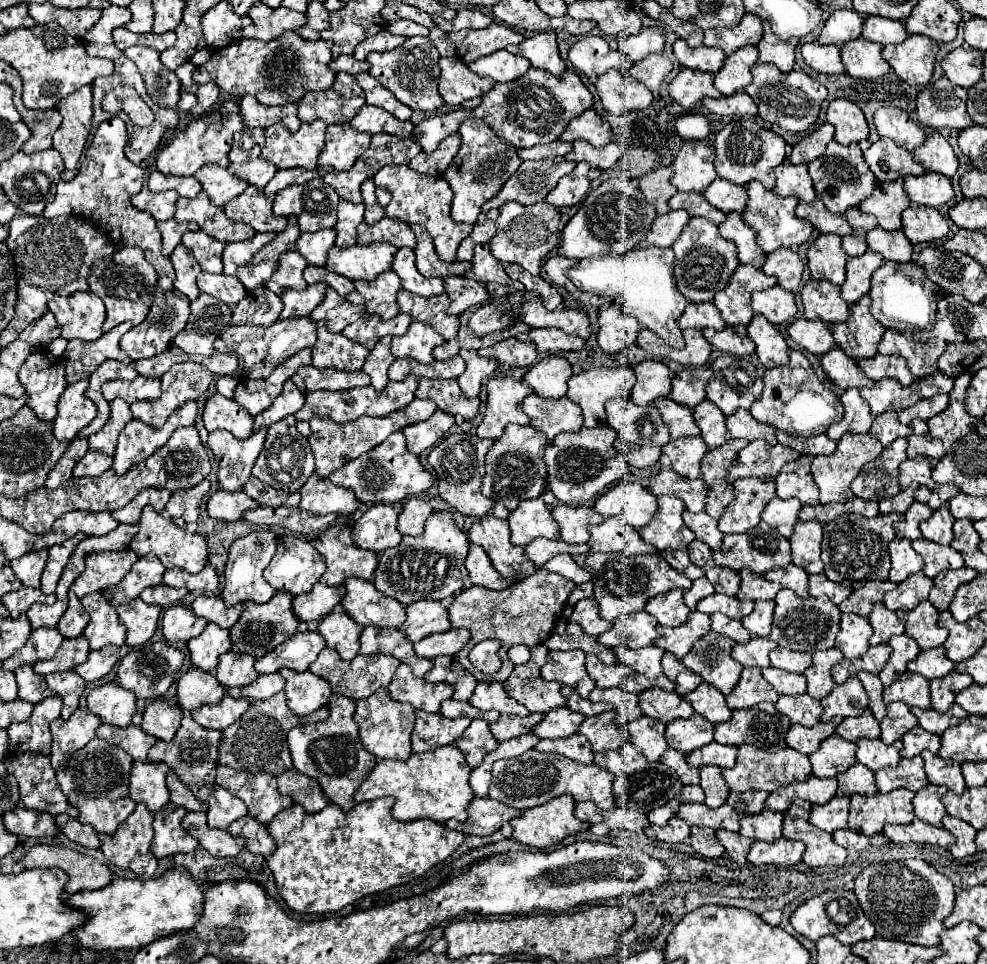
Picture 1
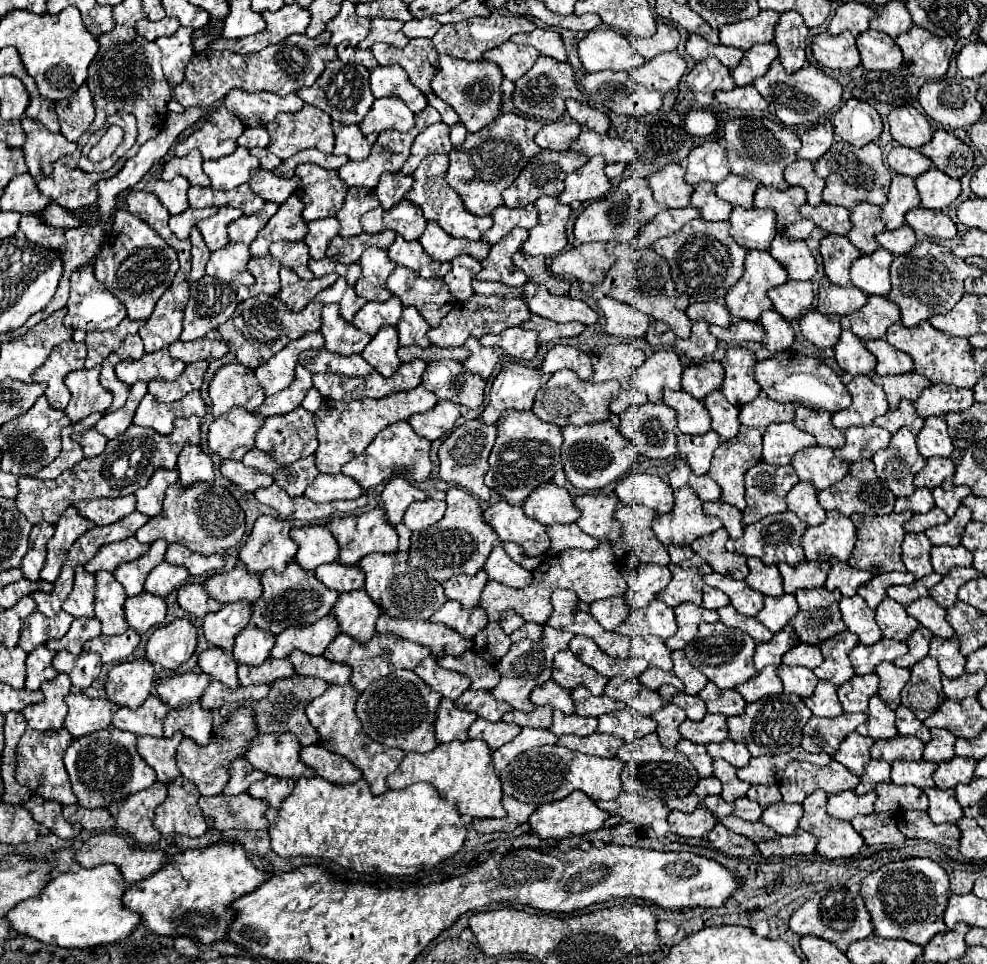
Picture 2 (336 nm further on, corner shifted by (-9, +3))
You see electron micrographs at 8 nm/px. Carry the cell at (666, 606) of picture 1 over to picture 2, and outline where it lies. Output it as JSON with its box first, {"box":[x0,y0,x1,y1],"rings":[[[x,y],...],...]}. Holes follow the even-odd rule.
{"box":[656,547,712,607],"rings":[[[668,547],[668,553],[672,581],[660,595],[656,595],[656,599],[664,601],[668,607],[678,607],[680,603],[702,605],[704,575],[712,571],[710,565],[690,547]]]}

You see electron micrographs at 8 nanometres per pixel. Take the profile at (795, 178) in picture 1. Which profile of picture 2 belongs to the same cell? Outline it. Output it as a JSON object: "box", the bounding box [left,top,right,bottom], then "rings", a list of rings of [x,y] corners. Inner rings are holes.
{"box":[784,159,824,205],"rings":[[[796,159],[792,165],[788,165],[784,169],[784,179],[790,187],[804,187],[806,193],[808,193],[808,203],[810,205],[820,205],[822,203],[824,181],[814,173],[810,161]]]}

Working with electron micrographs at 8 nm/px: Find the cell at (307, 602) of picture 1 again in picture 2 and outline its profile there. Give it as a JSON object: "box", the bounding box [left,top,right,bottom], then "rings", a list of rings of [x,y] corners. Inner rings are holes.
{"box":[314,563,364,593],"rings":[[[330,563],[330,565],[320,565],[314,571],[314,575],[328,589],[334,589],[338,593],[364,589],[364,573],[360,571],[360,567],[344,567],[340,563]]]}

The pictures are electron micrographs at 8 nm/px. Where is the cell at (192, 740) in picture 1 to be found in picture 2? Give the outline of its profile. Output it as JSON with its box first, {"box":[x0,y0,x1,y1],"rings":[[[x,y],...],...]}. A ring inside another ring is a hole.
{"box":[164,703,212,747],"rings":[[[200,703],[170,711],[164,719],[164,737],[172,737],[178,731],[200,747],[208,745],[212,735],[212,713],[204,711]]]}

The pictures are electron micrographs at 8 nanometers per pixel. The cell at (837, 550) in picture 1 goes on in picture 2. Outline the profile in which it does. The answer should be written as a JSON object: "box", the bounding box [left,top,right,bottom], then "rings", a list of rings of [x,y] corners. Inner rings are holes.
{"box":[848,511,912,573],"rings":[[[910,511],[904,513],[890,513],[890,515],[866,515],[856,513],[852,515],[852,523],[856,525],[856,545],[852,551],[852,557],[848,559],[850,567],[868,571],[868,573],[886,573],[886,571],[906,571],[902,559],[900,559],[900,545],[904,539],[902,523],[912,517]]]}

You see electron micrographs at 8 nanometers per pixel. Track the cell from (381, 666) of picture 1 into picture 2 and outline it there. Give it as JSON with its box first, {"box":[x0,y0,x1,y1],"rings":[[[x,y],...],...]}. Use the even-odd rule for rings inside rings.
{"box":[324,633,428,693],"rings":[[[338,633],[336,639],[328,645],[324,657],[328,661],[340,661],[340,663],[346,663],[352,667],[352,675],[350,675],[350,685],[354,689],[358,689],[360,693],[376,679],[380,677],[386,677],[390,673],[394,673],[396,669],[414,669],[416,665],[420,665],[420,661],[424,657],[428,657],[428,647],[422,647],[418,643],[412,643],[412,641],[406,641],[406,639],[400,639],[396,635],[380,635],[380,633],[374,633],[374,637],[368,641],[368,643],[356,643],[352,641],[348,635],[344,633]]]}

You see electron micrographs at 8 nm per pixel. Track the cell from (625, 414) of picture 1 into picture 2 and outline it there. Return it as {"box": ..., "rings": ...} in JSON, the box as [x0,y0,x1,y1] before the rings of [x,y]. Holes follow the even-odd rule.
{"box":[620,403,676,459],"rings":[[[644,403],[620,415],[620,431],[648,459],[668,459],[676,447],[676,413],[664,403]]]}

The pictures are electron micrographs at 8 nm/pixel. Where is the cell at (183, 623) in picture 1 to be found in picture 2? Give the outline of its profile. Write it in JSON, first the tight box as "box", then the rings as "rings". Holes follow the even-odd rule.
{"box":[178,583,220,619],"rings":[[[190,583],[190,585],[184,585],[182,589],[178,589],[178,603],[188,615],[194,615],[200,619],[208,613],[220,611],[220,603],[212,601],[212,597],[198,583]]]}

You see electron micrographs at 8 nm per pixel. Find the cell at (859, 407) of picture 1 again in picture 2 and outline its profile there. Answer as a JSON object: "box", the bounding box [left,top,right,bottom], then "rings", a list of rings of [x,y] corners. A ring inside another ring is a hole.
{"box":[832,375,888,431],"rings":[[[868,375],[854,377],[846,387],[852,397],[852,403],[850,407],[832,415],[832,423],[836,429],[846,431],[848,427],[854,427],[854,425],[858,427],[870,425],[876,417],[888,411],[884,391],[878,385],[874,385]]]}

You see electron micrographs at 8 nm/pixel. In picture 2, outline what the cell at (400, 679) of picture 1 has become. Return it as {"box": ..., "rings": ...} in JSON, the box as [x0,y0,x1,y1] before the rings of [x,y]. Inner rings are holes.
{"box":[414,657,470,699],"rings":[[[426,657],[416,669],[414,673],[436,693],[440,693],[442,697],[448,699],[456,699],[460,697],[468,687],[470,687],[470,679],[462,673],[452,673],[448,669],[442,669],[436,659]]]}

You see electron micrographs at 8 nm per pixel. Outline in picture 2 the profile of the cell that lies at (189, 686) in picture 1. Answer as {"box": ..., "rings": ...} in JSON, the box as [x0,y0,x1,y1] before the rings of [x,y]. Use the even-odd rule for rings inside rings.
{"box":[198,647,240,691],"rings":[[[210,647],[206,651],[200,653],[198,657],[198,667],[210,677],[216,679],[220,683],[224,683],[226,687],[230,687],[232,691],[240,685],[238,677],[236,677],[236,667],[238,663],[234,661],[234,657],[226,651],[220,651],[218,647]]]}

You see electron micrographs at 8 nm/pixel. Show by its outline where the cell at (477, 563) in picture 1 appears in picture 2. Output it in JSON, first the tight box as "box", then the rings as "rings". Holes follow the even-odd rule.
{"box":[484,545,532,587],"rings":[[[496,545],[484,563],[488,579],[504,583],[508,587],[526,587],[532,583],[532,573],[510,559],[502,545]]]}

